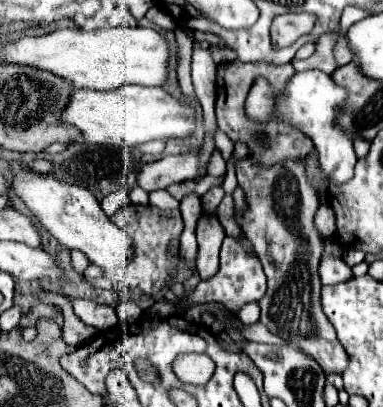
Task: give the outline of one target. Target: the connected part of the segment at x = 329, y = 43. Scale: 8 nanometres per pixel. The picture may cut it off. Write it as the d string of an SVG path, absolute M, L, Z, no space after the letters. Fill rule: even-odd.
M325 34L321 36L321 40L317 42L317 50L311 58L307 60L297 60L293 58L291 64L295 70L309 70L309 68L319 68L327 74L331 74L337 66L335 66L335 60L333 60L333 46L337 42L337 36L335 34Z

